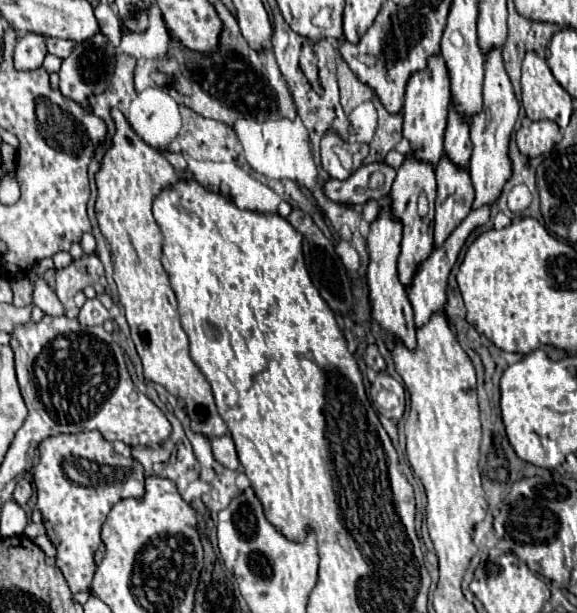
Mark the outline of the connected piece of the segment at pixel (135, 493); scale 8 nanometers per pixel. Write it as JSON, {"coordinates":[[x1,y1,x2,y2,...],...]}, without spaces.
{"coordinates":[[97,430,81,432,81,434,57,434,45,438,39,444,39,464,33,468,33,482,37,488,37,504,35,510,43,516,43,526,47,530,49,540,57,548,55,564,63,572,71,592,85,592,91,586,93,574,97,570,95,552,101,544,101,526,109,514,109,510,125,498,143,500,145,494,145,472,143,466,135,458,125,458,113,450,113,444,107,442]]}

